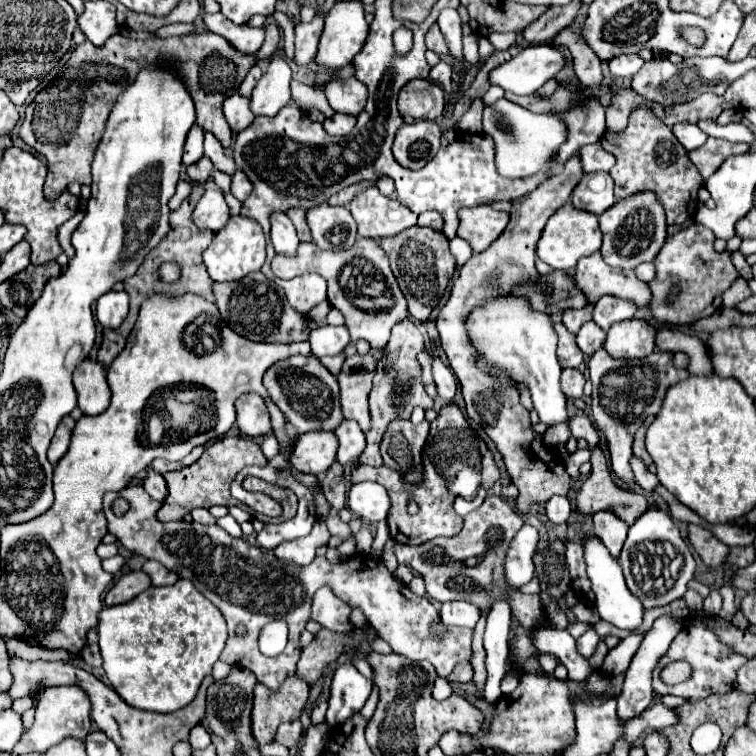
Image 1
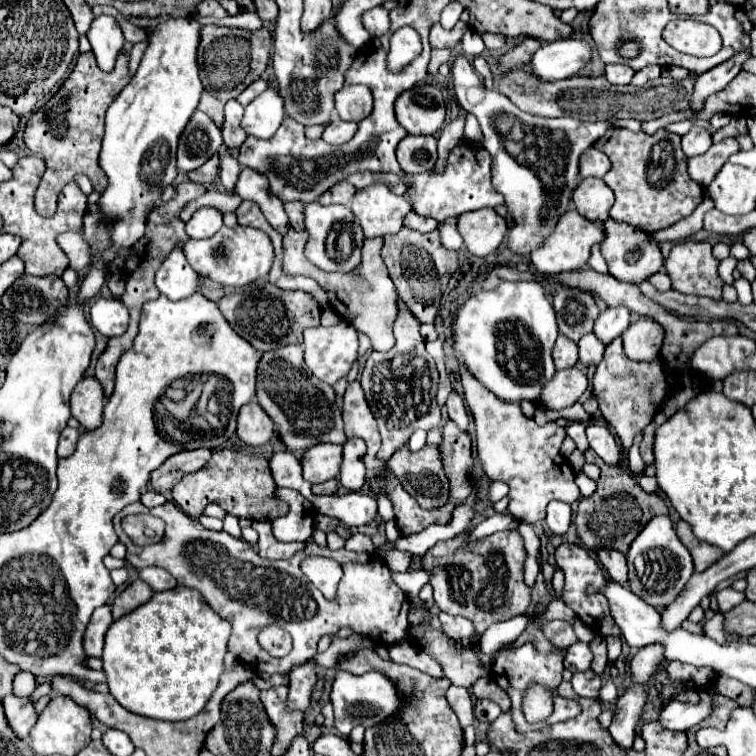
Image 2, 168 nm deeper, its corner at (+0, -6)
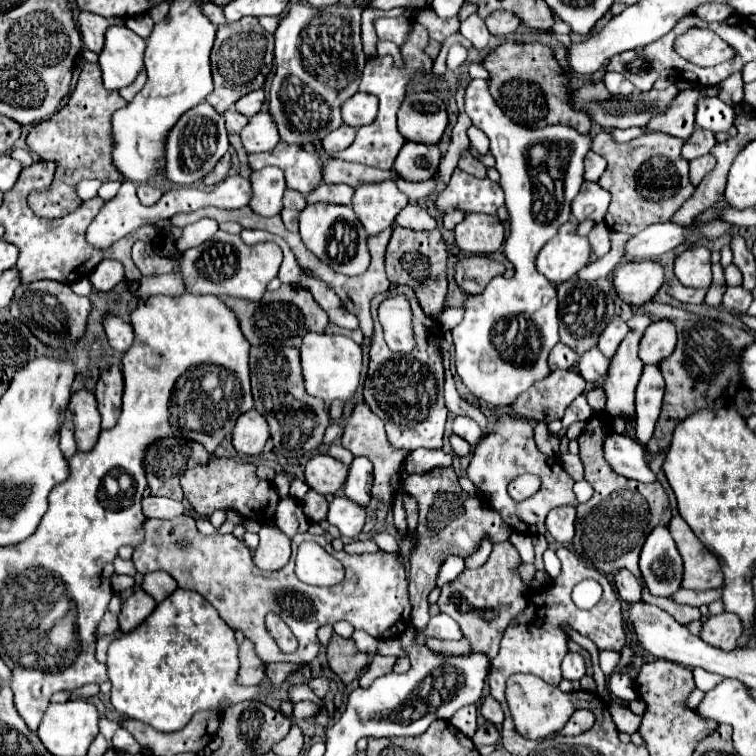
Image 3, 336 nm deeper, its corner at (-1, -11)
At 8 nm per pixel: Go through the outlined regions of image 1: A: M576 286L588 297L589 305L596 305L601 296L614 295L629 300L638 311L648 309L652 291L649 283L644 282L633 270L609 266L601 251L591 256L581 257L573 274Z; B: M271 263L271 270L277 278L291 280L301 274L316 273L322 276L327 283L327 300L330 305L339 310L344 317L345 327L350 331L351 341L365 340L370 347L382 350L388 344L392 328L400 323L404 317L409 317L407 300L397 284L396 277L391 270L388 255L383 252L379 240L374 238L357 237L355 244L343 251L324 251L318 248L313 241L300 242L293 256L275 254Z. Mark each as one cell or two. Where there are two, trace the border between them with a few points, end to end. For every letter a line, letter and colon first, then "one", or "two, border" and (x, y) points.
A: one
B: one

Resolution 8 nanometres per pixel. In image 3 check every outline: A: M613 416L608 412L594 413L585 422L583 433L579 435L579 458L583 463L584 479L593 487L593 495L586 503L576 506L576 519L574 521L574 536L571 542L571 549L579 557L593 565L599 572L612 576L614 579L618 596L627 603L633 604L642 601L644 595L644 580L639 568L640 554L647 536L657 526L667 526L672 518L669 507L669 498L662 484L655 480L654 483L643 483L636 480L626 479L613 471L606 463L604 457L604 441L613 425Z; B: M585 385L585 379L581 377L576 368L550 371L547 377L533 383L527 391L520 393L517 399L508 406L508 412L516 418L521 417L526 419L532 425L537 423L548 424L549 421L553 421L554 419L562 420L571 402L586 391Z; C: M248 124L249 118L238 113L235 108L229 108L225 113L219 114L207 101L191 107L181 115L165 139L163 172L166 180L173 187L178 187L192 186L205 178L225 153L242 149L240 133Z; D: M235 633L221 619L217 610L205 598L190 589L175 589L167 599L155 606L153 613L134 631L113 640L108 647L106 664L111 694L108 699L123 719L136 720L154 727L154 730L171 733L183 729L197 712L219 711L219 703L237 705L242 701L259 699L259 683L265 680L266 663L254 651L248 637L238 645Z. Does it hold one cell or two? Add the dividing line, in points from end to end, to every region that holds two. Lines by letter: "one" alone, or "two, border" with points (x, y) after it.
A: two, border (612, 576), (621, 568), (625, 568), (642, 584)
B: one
C: two, border (222, 114), (226, 132), (231, 150)
D: two, border (240, 645), (237, 651), (239, 662), (237, 681), (241, 685), (256, 684), (258, 686)

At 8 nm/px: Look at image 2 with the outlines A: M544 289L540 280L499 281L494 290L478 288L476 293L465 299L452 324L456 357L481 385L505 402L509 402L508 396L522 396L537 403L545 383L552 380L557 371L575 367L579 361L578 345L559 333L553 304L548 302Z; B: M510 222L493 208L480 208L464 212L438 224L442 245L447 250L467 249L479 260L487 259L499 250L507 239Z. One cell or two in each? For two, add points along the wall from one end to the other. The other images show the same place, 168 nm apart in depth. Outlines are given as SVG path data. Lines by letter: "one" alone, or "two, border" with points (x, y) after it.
A: two, border (559, 333), (552, 347), (551, 354), (553, 365), (557, 370)
B: two, border (457, 217), (456, 228), (465, 248)

